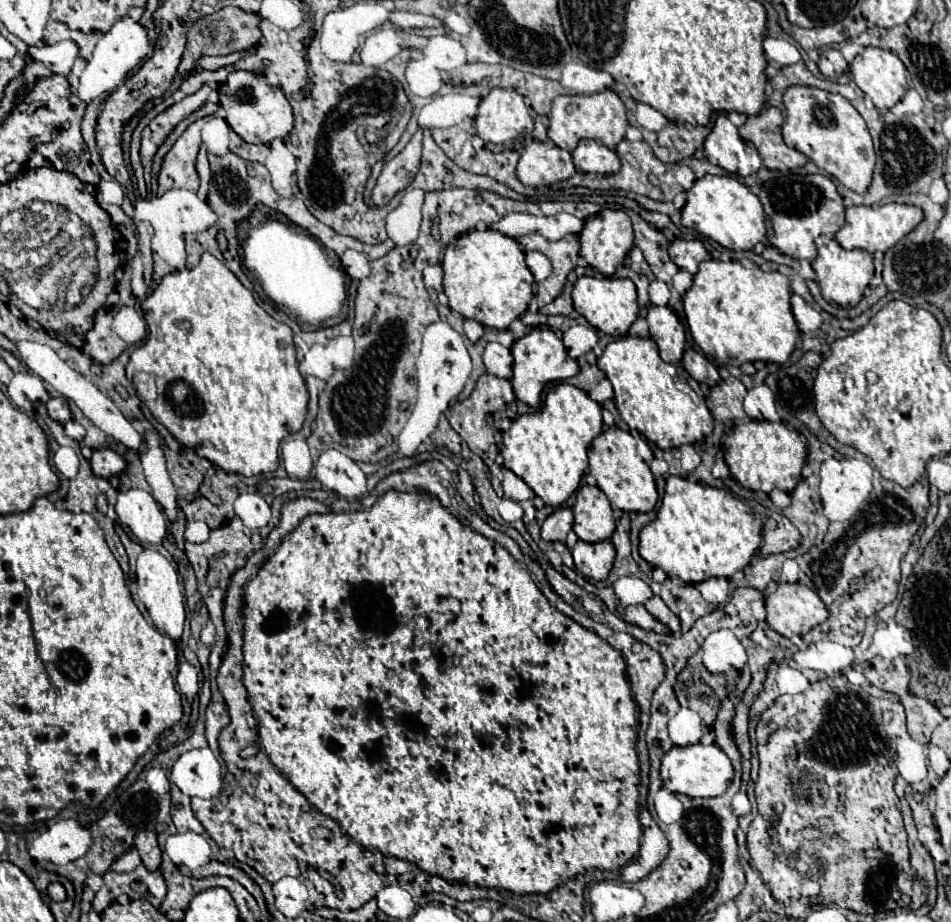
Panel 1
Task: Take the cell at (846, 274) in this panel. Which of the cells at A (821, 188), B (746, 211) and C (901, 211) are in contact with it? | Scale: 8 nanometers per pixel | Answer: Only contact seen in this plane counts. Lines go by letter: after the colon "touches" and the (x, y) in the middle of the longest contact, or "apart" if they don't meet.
A: touches (815, 244)
B: apart
C: touches (850, 249)

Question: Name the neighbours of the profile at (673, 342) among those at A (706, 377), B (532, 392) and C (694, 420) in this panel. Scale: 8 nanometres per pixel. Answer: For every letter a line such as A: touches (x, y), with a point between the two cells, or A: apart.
A: touches (683, 353)
B: apart
C: touches (658, 352)

